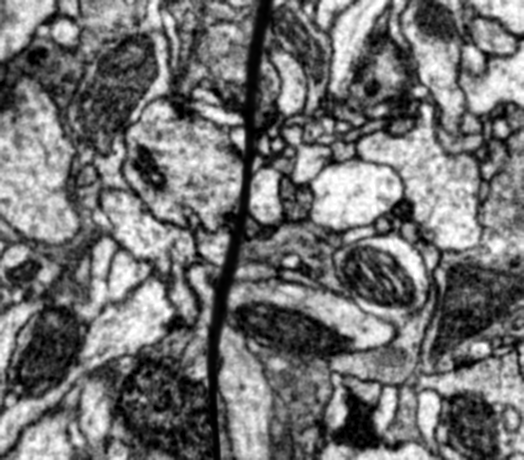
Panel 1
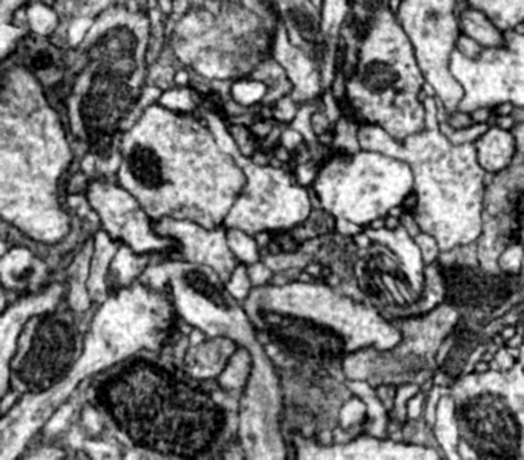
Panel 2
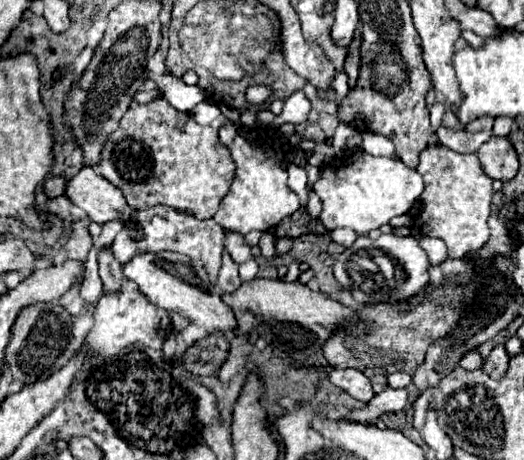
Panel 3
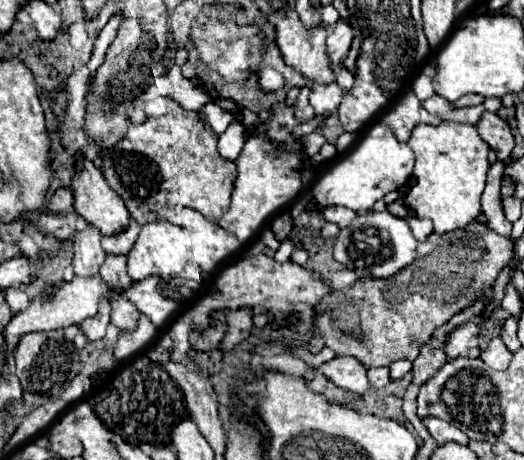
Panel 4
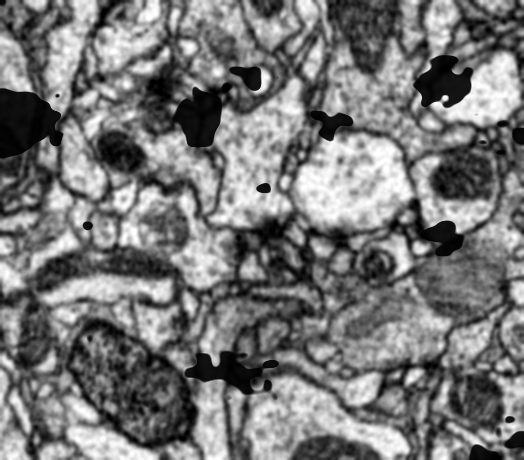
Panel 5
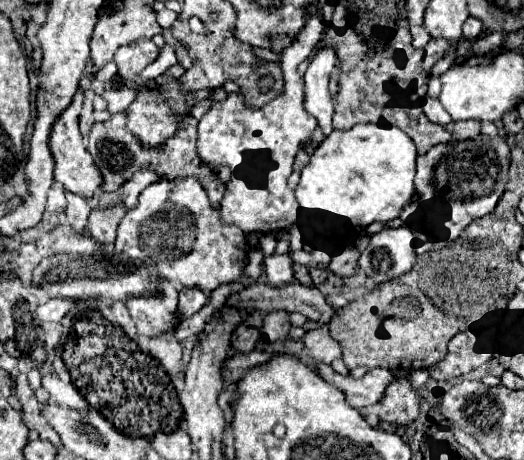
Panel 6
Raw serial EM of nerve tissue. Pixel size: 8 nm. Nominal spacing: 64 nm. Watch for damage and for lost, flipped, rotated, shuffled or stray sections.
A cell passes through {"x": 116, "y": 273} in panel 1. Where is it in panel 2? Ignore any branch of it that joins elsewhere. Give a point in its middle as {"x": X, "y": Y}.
{"x": 127, "y": 268}

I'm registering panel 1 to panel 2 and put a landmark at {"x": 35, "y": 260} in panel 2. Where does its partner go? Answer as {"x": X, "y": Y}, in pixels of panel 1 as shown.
{"x": 35, "y": 256}

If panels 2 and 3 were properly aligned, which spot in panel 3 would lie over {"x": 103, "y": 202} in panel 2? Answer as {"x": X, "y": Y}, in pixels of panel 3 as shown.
{"x": 92, "y": 201}

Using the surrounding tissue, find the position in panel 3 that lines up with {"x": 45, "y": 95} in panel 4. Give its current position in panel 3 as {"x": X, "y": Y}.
{"x": 45, "y": 80}

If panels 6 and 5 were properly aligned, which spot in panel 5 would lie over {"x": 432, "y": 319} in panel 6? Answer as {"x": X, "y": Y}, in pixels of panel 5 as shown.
{"x": 430, "y": 314}

